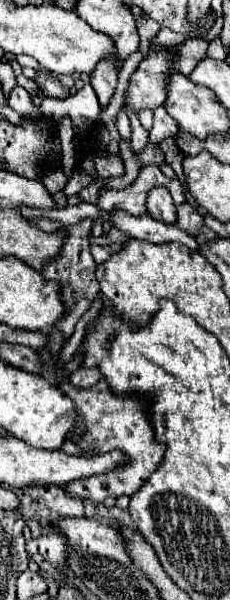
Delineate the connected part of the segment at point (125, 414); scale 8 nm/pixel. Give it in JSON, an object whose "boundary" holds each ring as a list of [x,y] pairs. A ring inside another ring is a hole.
{"boundary":[[[103,377],[91,388],[77,388],[67,380],[61,382],[59,388],[75,402],[79,418],[83,422],[87,422],[87,434],[81,438],[73,436],[73,442],[81,446],[81,449],[86,452],[85,456],[93,456],[117,448],[117,450],[125,452],[125,456],[129,458],[129,464],[125,464],[125,468],[119,468],[117,472],[79,480],[77,484],[69,486],[69,492],[73,492],[75,496],[81,496],[81,500],[93,500],[93,502],[103,502],[107,496],[119,498],[123,494],[131,496],[133,492],[137,492],[137,488],[141,488],[145,484],[145,480],[157,470],[157,466],[161,464],[161,460],[165,456],[165,448],[167,448],[167,444],[159,444],[155,440],[149,412],[145,408],[147,406],[145,398],[135,396],[135,394],[133,396],[113,394],[113,390],[109,390],[109,384]],[[151,442],[153,442],[153,454],[151,454]]]}

